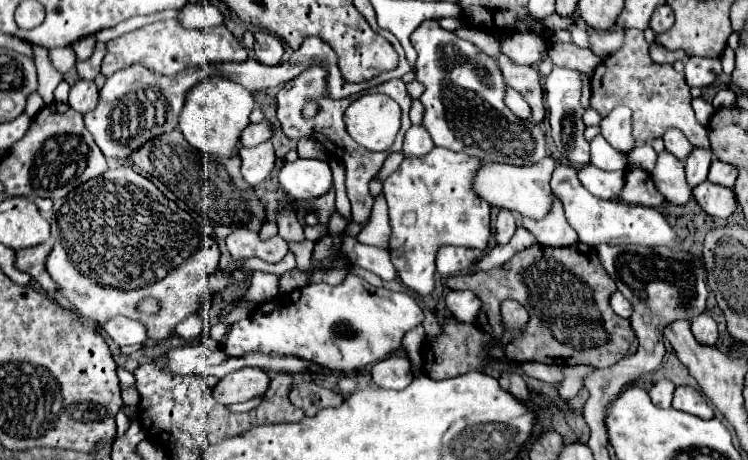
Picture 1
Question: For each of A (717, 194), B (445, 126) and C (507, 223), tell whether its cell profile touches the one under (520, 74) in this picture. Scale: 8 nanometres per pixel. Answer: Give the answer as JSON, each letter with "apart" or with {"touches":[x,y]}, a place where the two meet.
{"A":"apart","B":{"touches":[501,73]},"C":"apart"}

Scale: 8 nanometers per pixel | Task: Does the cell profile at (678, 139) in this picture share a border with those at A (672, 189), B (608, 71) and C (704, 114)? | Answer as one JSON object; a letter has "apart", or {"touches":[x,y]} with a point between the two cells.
{"A":{"touches":[674,155]},"B":{"touches":[681,132]},"C":"apart"}

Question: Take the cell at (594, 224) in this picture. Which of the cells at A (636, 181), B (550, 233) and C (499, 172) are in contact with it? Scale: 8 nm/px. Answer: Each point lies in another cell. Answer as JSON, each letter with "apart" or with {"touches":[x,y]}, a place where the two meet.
{"A":{"touches":[639,204]},"B":{"touches":[567,220]},"C":{"touches":[550,185]}}

